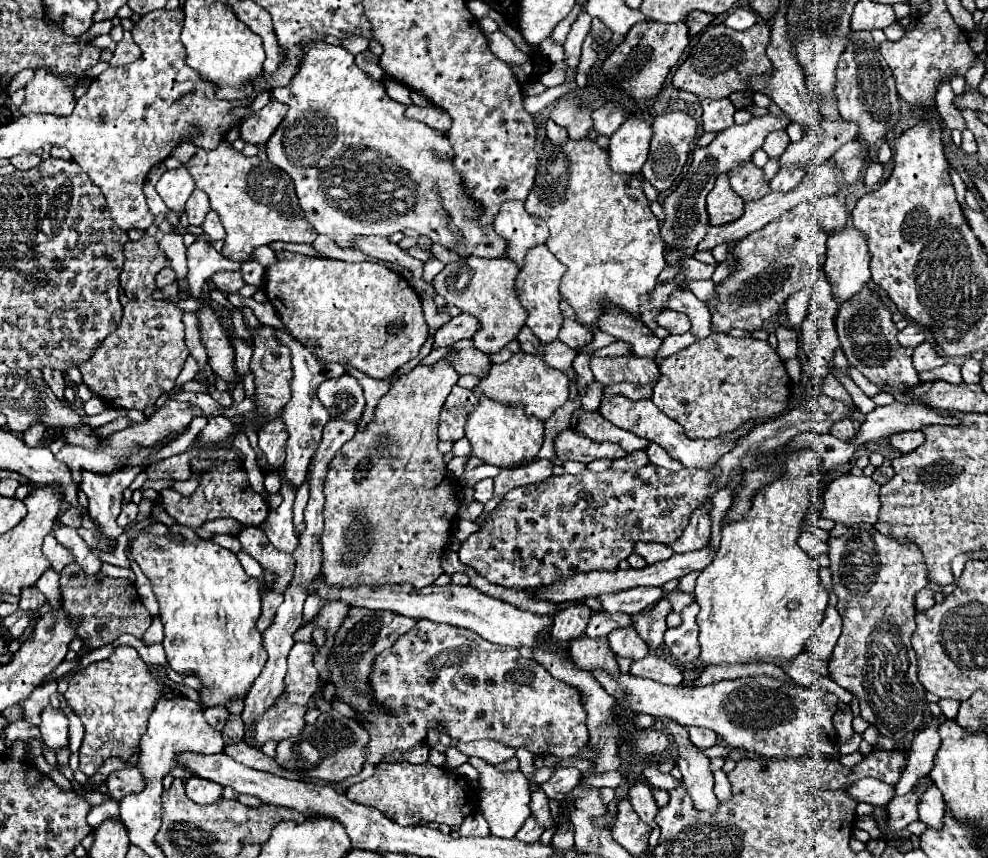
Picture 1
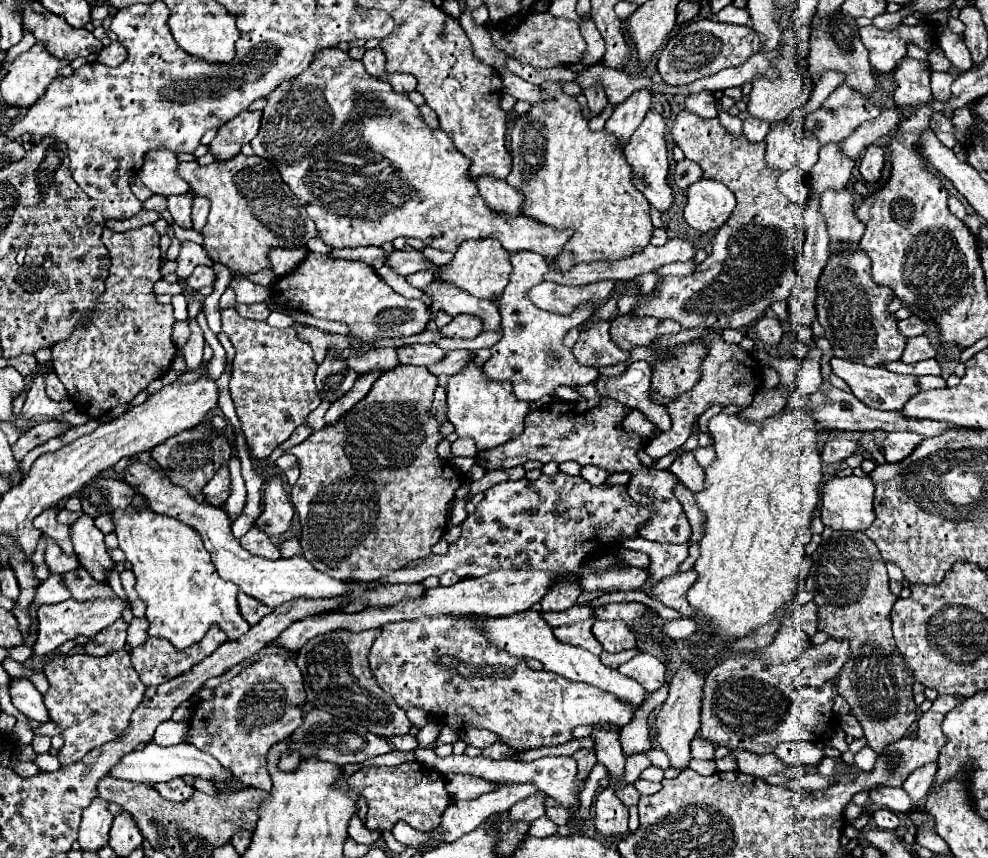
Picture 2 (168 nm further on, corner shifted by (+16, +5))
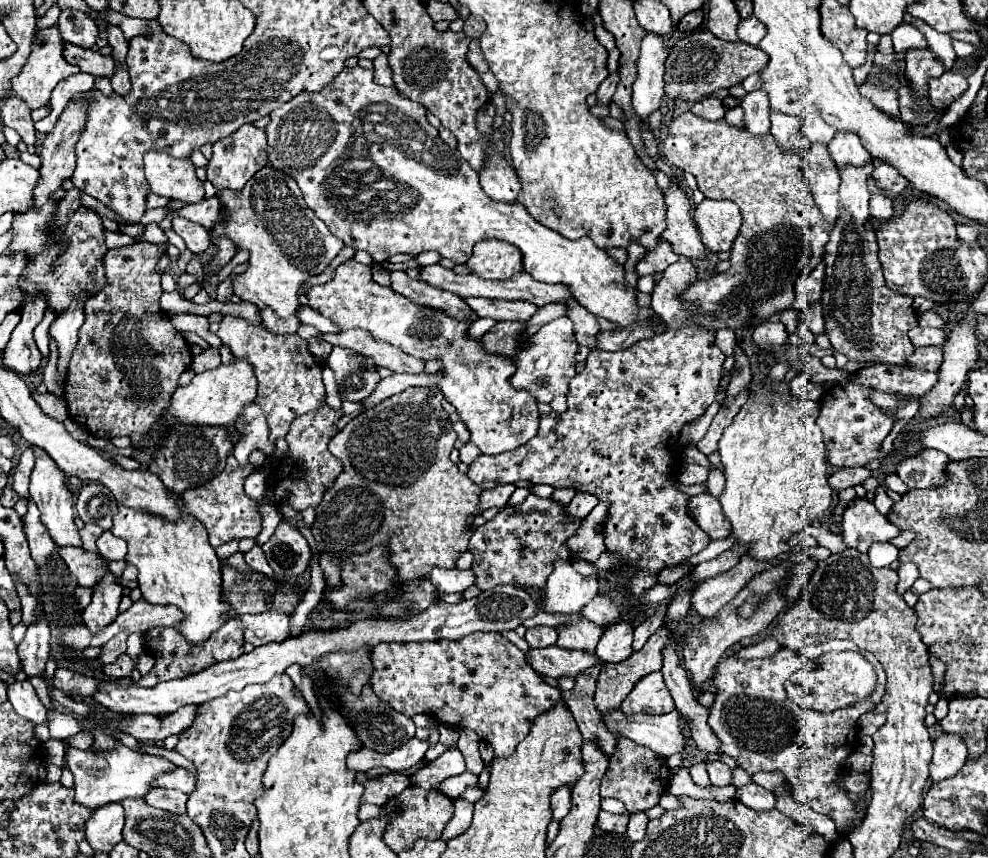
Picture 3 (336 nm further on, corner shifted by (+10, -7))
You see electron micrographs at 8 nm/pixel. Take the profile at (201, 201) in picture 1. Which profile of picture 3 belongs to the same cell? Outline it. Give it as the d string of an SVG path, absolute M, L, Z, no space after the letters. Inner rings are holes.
M174 216L172 218L172 230L178 236L182 236L182 240L186 242L186 248L192 254L202 254L210 246L210 234L208 234L208 230L202 228L200 224L194 224L194 222L186 220L186 218Z

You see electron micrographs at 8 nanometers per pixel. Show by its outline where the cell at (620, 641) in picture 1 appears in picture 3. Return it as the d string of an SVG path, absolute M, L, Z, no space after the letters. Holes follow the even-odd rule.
M618 622L614 626L608 626L596 646L596 656L604 664L618 664L626 660L632 654L632 624L630 622Z

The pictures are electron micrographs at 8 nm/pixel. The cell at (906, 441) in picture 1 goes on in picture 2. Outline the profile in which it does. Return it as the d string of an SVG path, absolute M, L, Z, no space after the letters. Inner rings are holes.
M890 432L882 444L886 462L904 460L912 452L912 448L916 448L922 440L924 440L924 436L920 436L916 432Z

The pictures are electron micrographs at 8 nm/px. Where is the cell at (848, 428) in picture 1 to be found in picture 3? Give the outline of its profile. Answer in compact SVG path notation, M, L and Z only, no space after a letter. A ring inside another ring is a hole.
M858 466L858 468L840 468L836 474L830 476L828 482L830 482L832 488L842 490L842 488L854 488L854 486L862 484L868 476L872 476L872 472L862 468L862 466Z

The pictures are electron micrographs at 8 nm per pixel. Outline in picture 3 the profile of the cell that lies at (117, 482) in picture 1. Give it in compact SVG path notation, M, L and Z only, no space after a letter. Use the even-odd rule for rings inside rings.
M108 572L98 584L92 594L92 602L82 612L82 620L90 632L100 632L106 624L114 622L118 616L118 604L122 598L122 588L114 582L116 578Z

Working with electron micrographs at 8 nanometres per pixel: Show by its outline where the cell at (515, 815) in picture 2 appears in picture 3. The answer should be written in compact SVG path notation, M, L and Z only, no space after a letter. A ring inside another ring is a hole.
M562 786L550 798L552 800L552 814L554 814L556 822L560 822L572 808L572 804L570 804L570 790L572 790L570 786Z

